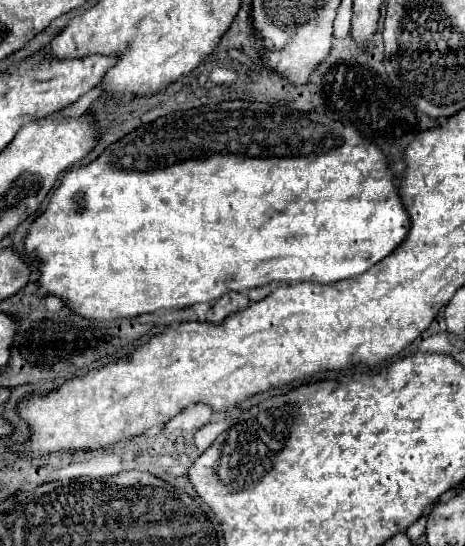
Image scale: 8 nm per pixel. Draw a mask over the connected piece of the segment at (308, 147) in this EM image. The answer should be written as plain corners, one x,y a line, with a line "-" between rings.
222,102
216,106
192,108
158,118
156,122
134,130
132,134
106,148
106,152
96,162
66,172
60,186
52,192
50,206
32,222
24,244
30,256
38,254
44,262
40,276
42,288
46,288
50,294
66,298
80,316
94,320
112,320
148,314
162,308
186,308
198,302
212,302
230,290
246,292
270,282
314,280
320,284
330,284
358,276
380,262
386,254
394,252
406,238
408,230
410,216
394,186
394,174
390,172
386,154
380,146
364,138
354,126
344,126
340,120
332,120
324,114
298,112
278,104

